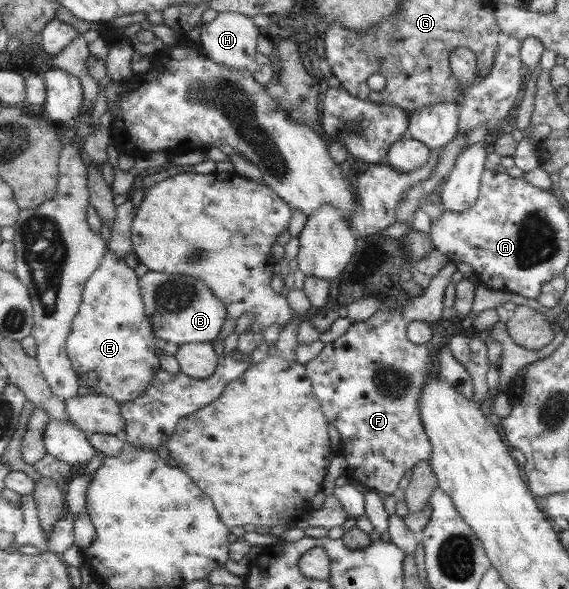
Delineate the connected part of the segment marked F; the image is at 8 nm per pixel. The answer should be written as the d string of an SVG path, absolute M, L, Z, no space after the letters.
M448 260L428 286L423 288L421 295L408 297L405 304L394 306L394 311L382 309L365 322L353 323L348 333L334 342L326 343L318 356L305 364L324 414L340 434L338 452L349 463L346 476L351 481L362 481L369 490L391 495L398 487L399 480L403 479L404 472L414 468L418 462L427 462L431 458L431 443L419 416L419 394L430 375L432 352L428 352L424 343L416 344L416 340L408 336L408 328L412 328L412 321L422 321L430 327L441 318L443 291L450 283L450 275L456 271L455 263Z

